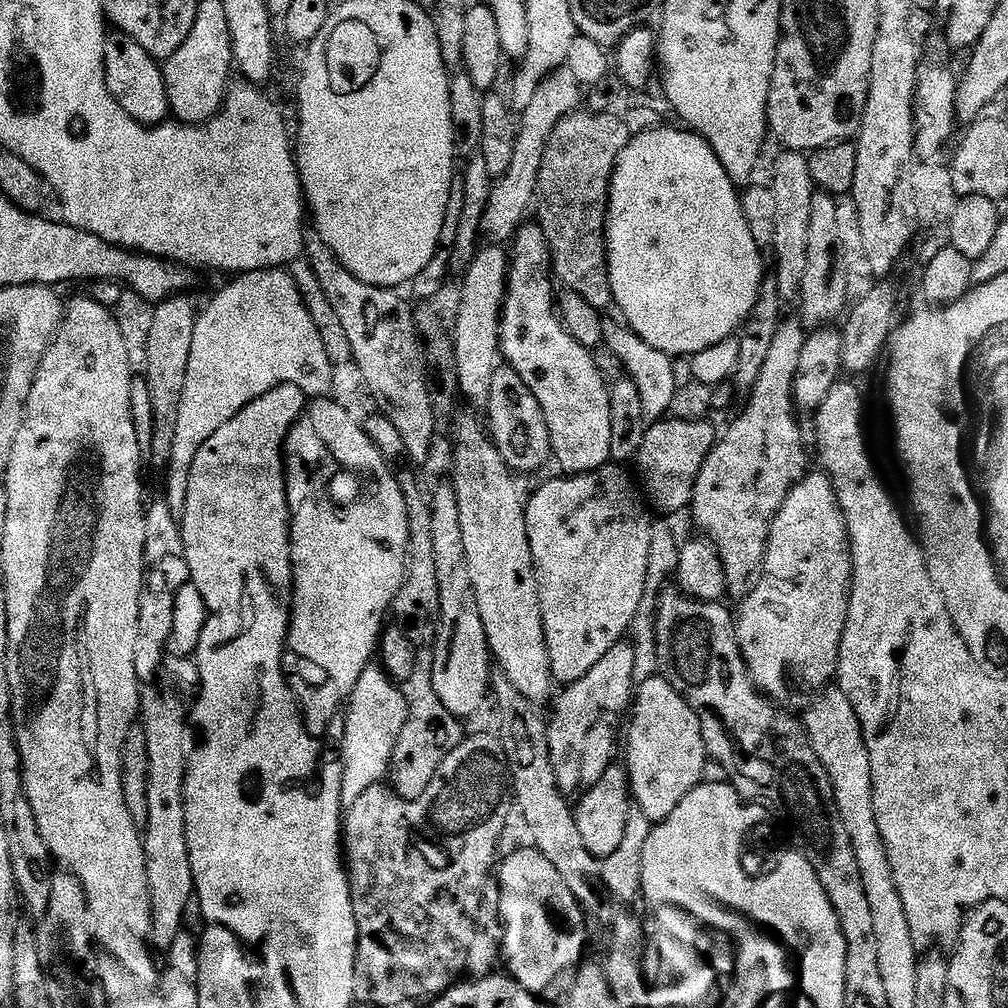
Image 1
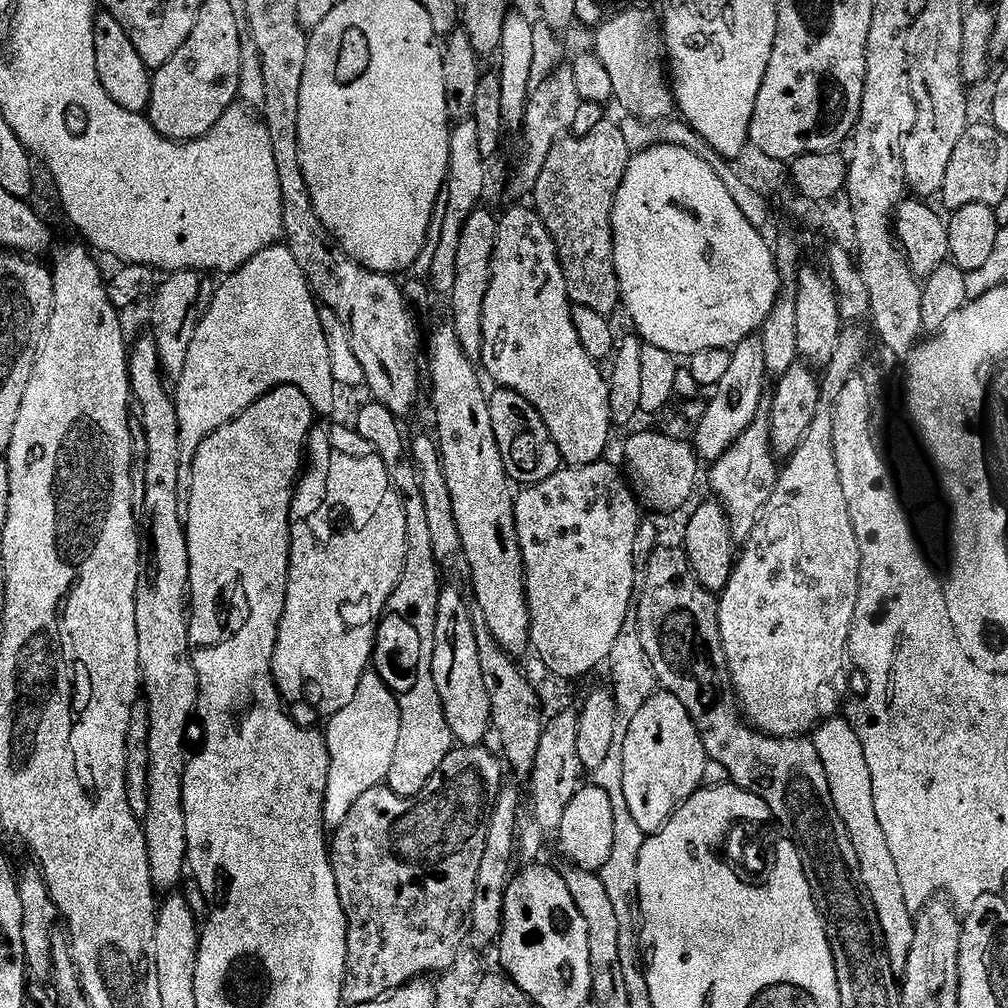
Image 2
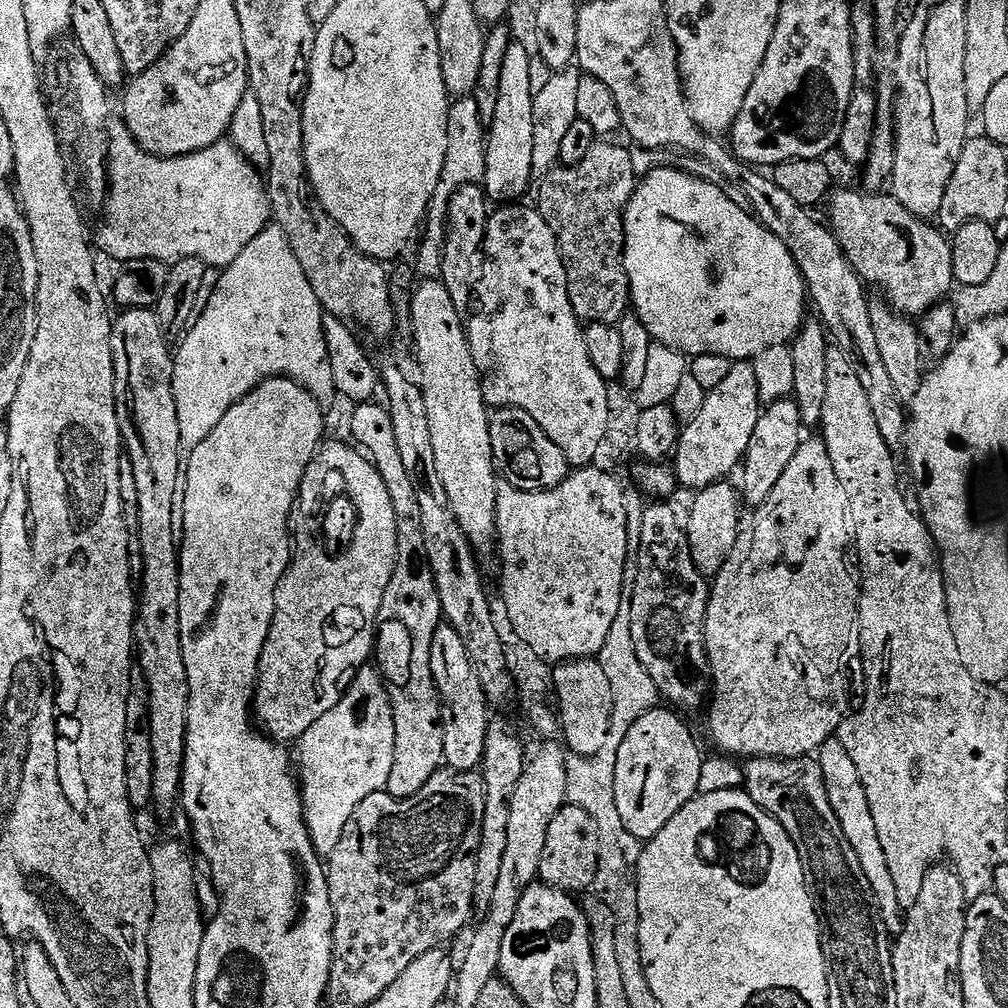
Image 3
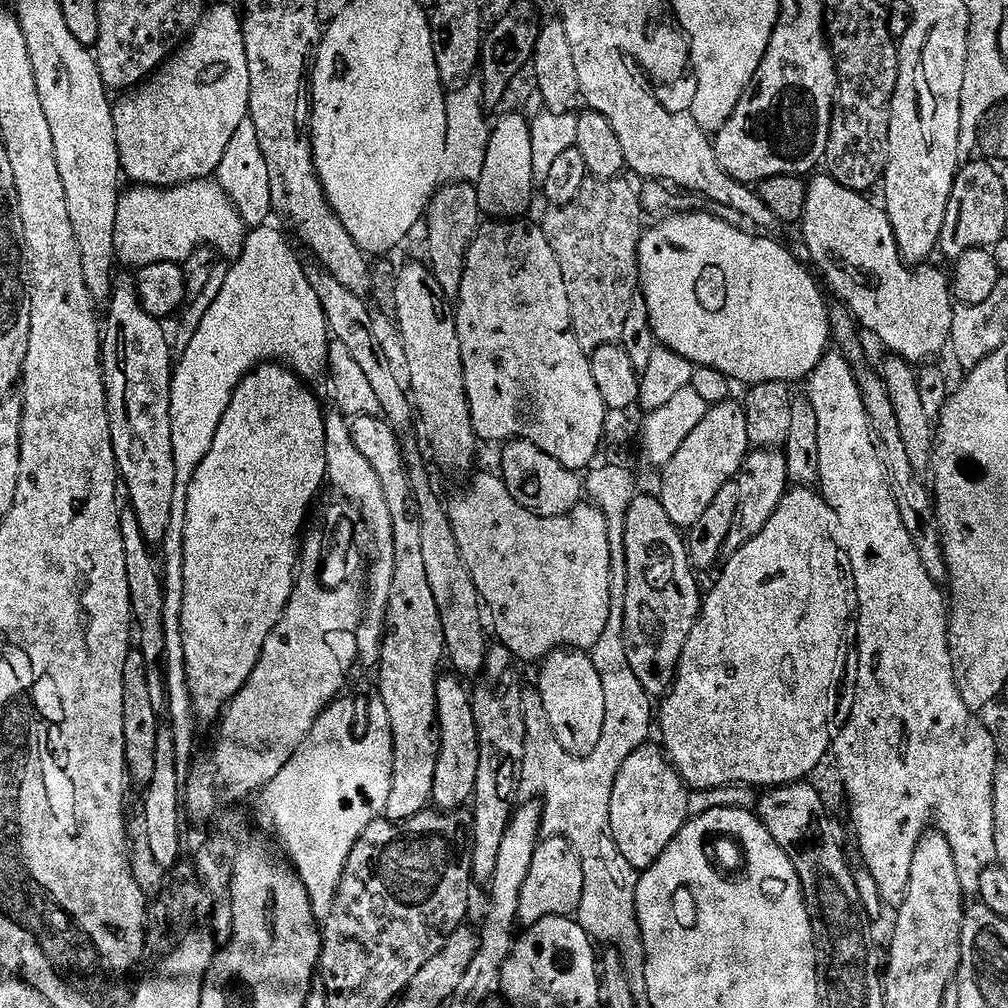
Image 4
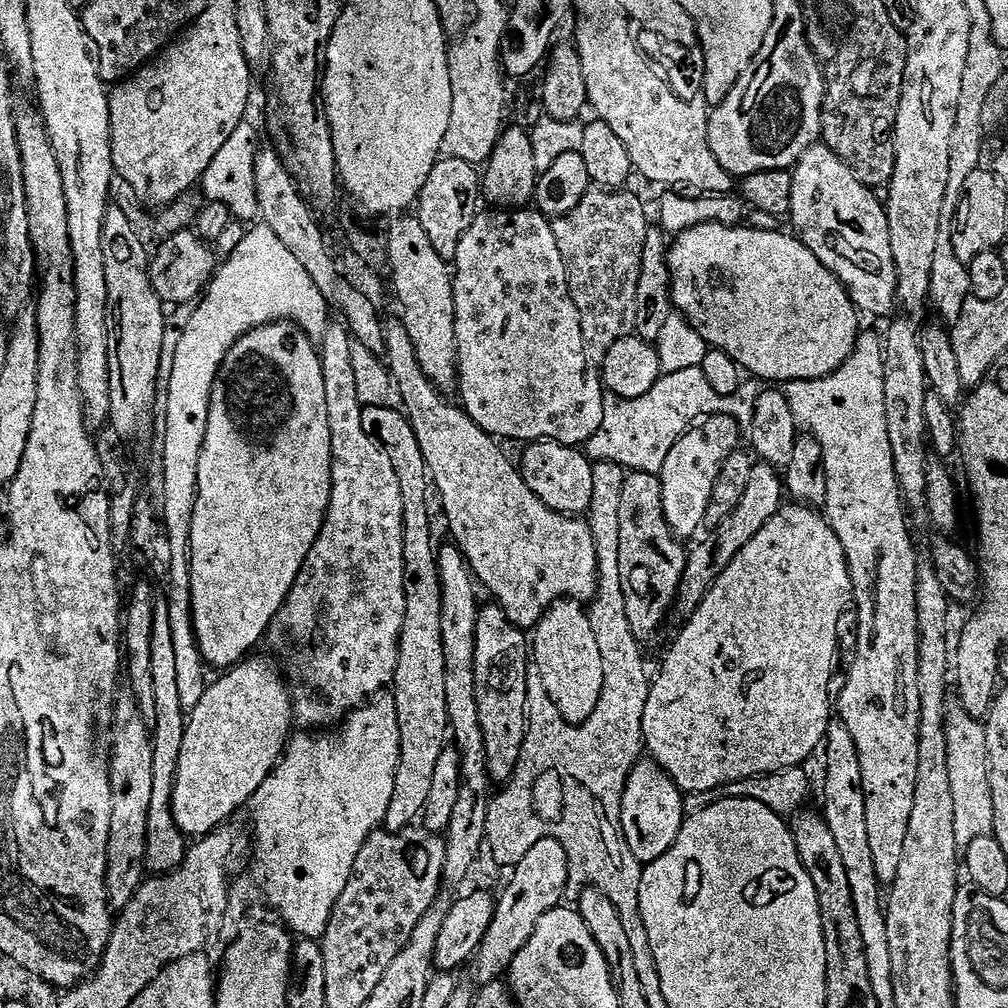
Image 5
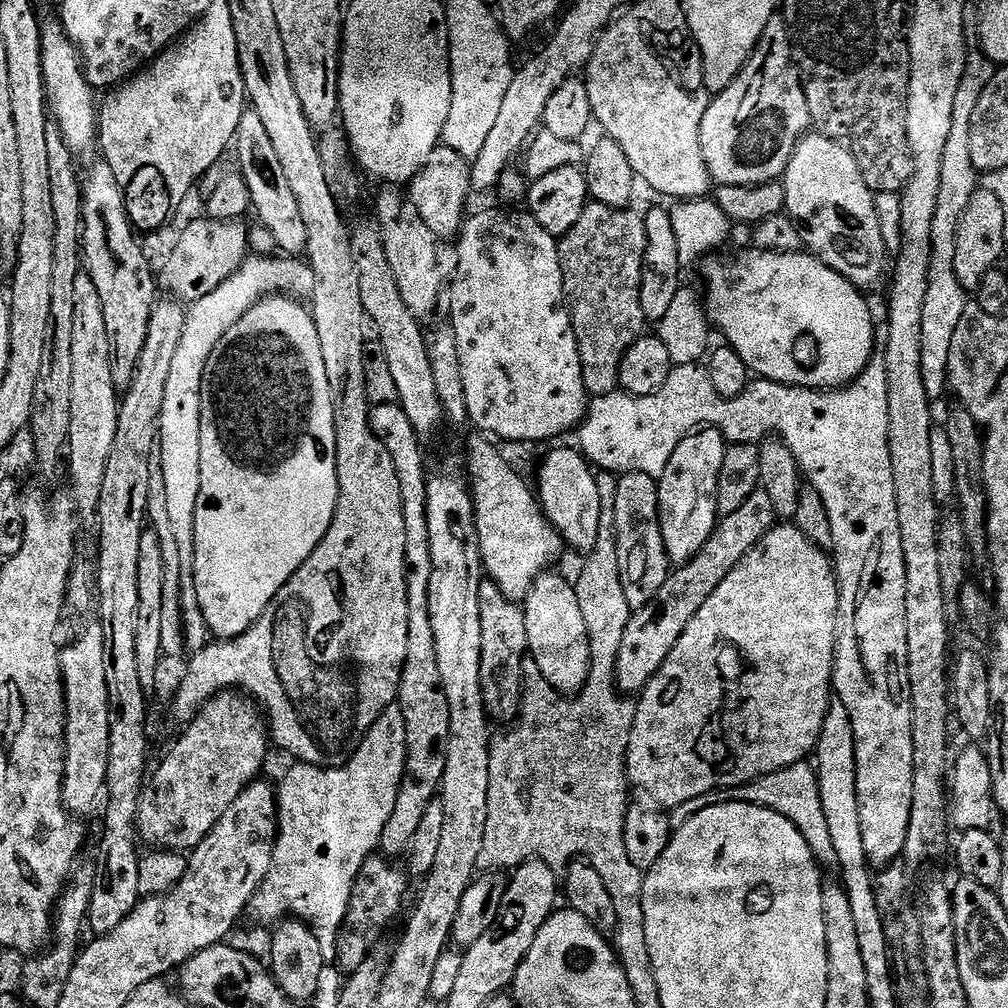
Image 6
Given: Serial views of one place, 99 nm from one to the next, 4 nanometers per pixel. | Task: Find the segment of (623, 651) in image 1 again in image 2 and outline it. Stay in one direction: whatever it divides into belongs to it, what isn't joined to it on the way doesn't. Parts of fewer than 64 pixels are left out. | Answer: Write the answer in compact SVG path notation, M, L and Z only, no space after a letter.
M569 710L566 713L559 714L558 717L554 717L549 719L547 723L544 725L544 733L542 734L542 738L538 742L538 754L536 755L536 765L532 768L532 774L530 777L530 783L532 783L532 825L529 826L528 829L521 831L518 836L518 852L522 857L525 856L525 861L532 862L537 859L536 856L540 851L544 848L544 839L547 838L548 835L555 833L557 829L560 827L560 823L562 822L562 814L566 814L566 806L570 806L570 798L574 798L574 794L578 791L579 788L582 787L582 780L580 780L580 775L582 775L582 769L580 767L580 759L578 758L578 722L580 721L579 715L575 711Z

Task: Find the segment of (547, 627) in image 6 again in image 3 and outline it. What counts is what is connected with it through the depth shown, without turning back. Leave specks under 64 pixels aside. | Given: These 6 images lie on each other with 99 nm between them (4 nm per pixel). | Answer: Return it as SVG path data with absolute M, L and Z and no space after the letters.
M591 659L570 660L567 664L559 665L552 674L552 688L554 689L554 695L556 694L557 702L560 703L560 708L558 706L558 717L560 727L562 729L562 740L566 745L567 751L571 753L572 756L596 756L599 754L606 746L608 735L611 732L611 718L614 714L614 694L611 693L610 679L607 677L606 670L604 670L602 665L600 665L600 661Z

